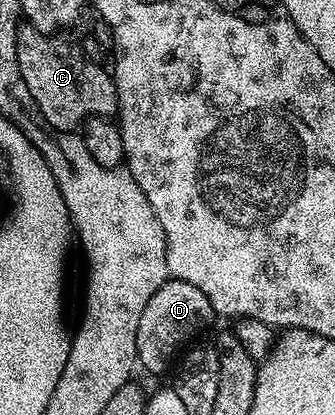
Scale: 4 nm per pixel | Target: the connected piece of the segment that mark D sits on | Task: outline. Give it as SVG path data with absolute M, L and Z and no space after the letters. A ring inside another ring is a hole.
M169 278L167 283L156 290L154 297L146 301L146 309L142 309L142 321L138 321L138 333L134 336L134 351L139 362L141 359L144 363L156 363L159 359L170 358L176 350L179 352L185 345L191 344L191 339L199 331L206 330L212 319L214 320L214 312L210 301L206 293L198 289L198 285Z

